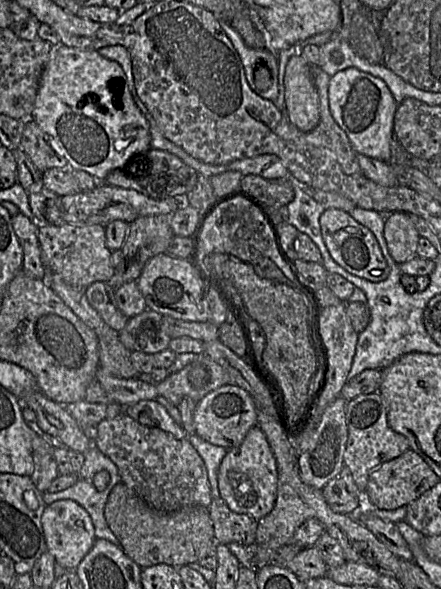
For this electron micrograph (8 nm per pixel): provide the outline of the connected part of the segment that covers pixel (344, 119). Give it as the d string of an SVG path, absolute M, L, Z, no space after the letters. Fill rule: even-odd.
M350 67L331 76L328 99L331 115L347 134L354 150L388 163L394 138L394 116L399 104L387 84L378 77Z

